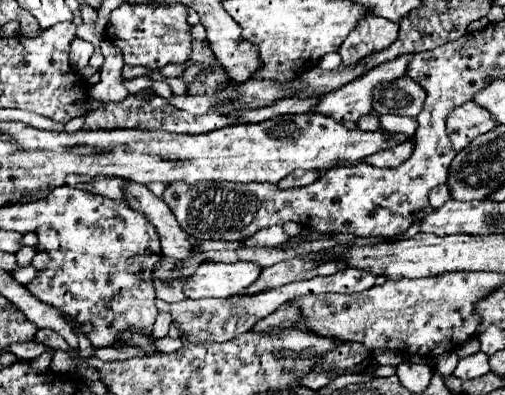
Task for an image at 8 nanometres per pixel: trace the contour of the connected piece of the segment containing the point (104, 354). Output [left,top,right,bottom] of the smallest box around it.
[92,348,144,362]

